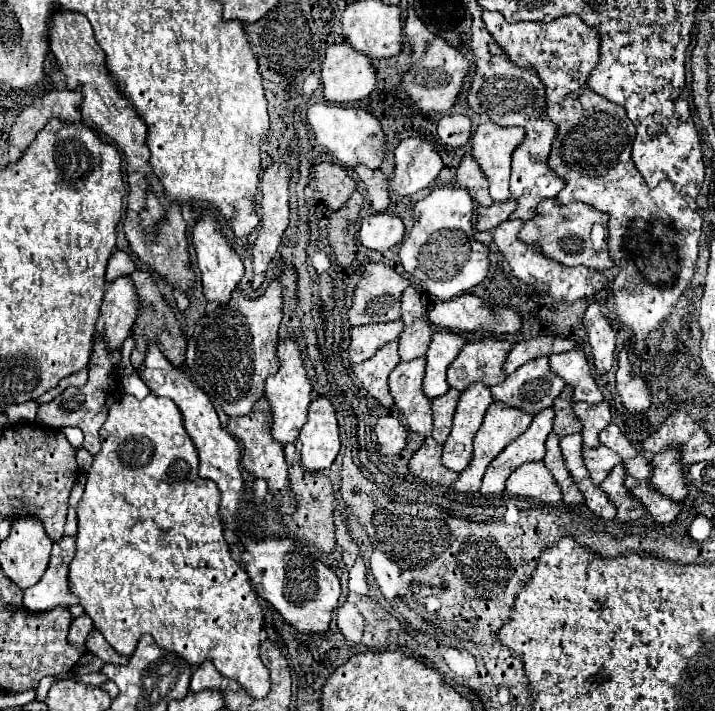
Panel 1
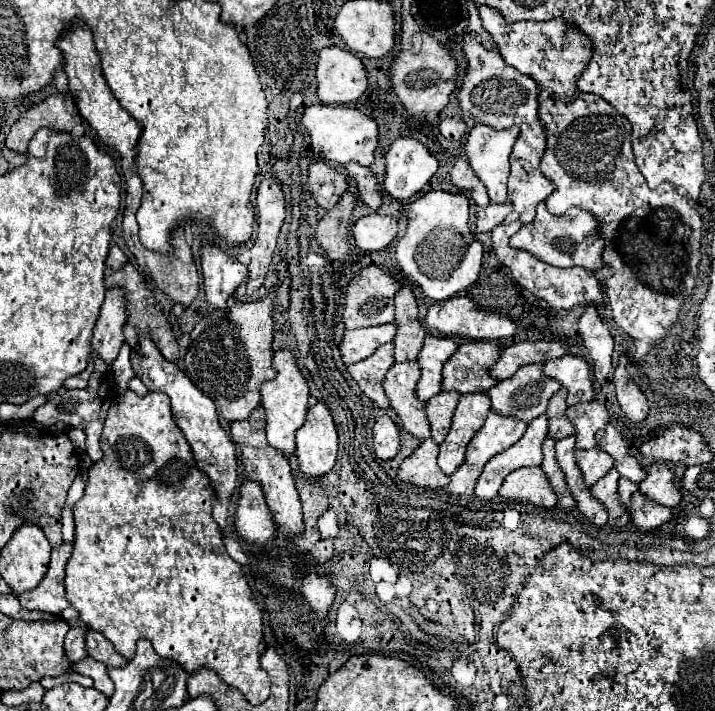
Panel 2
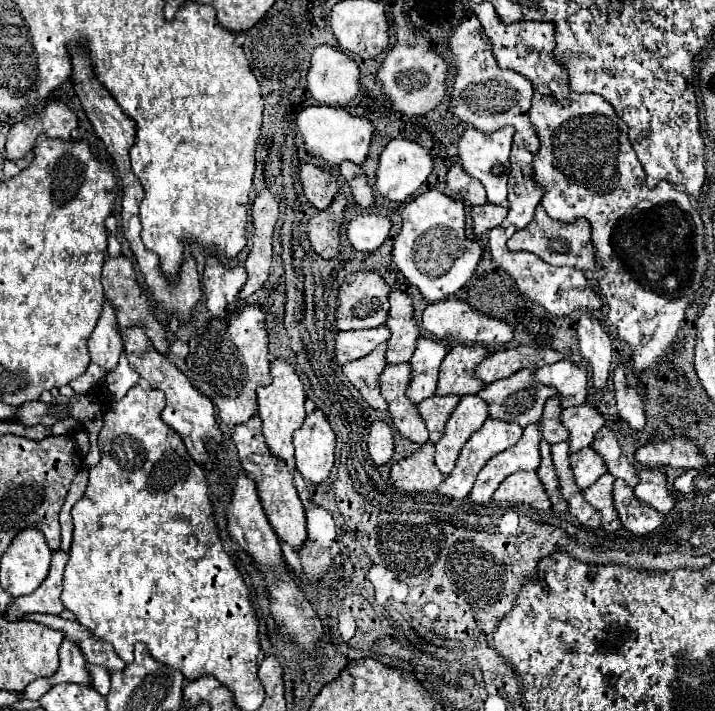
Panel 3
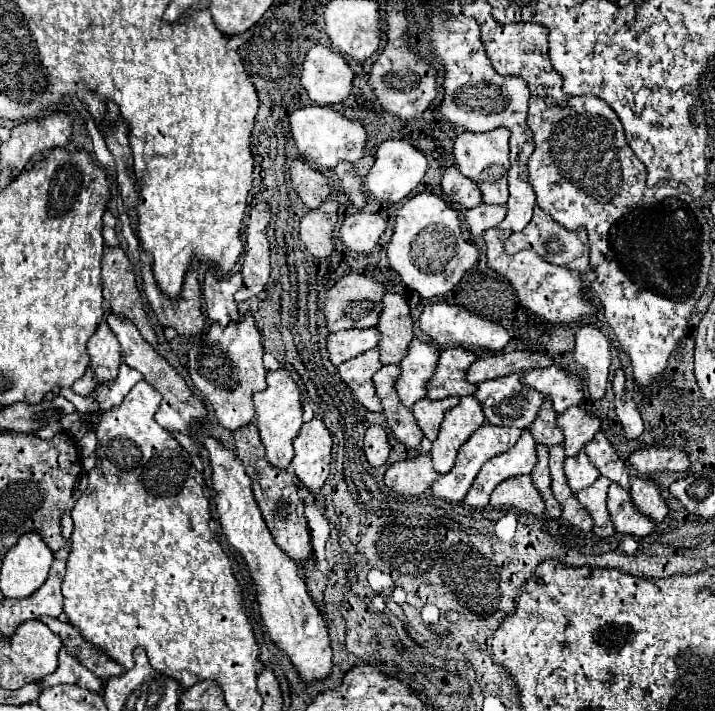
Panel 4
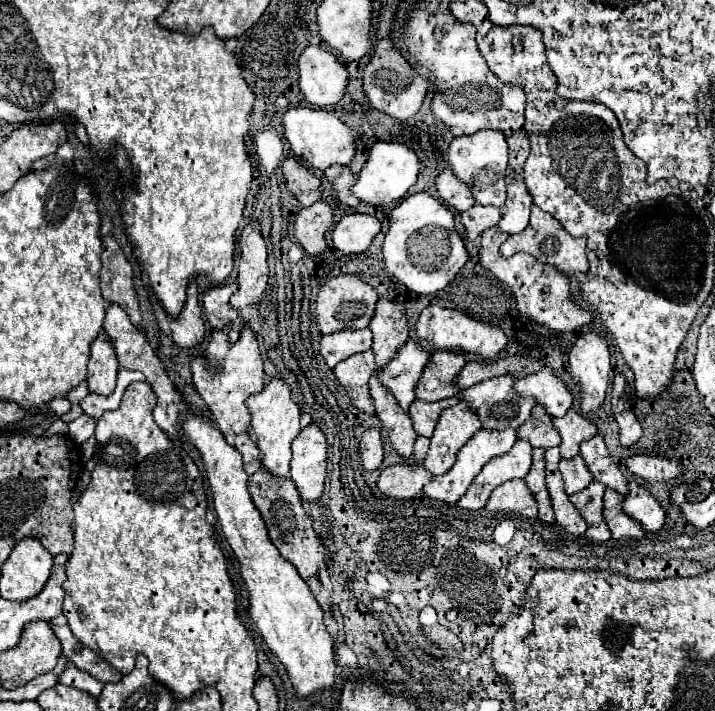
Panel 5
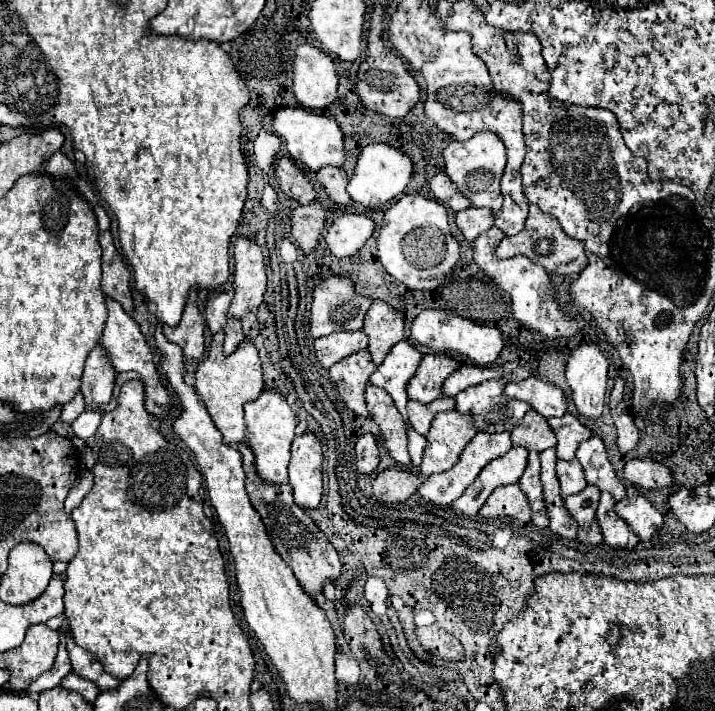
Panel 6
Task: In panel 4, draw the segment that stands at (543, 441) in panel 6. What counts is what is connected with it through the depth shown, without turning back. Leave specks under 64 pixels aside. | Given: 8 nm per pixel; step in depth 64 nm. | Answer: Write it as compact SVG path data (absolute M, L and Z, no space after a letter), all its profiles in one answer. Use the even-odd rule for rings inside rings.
M548 400L540 406L540 412L538 412L536 420L528 426L528 430L536 444L544 444L544 446L562 444L562 432L556 426L556 414Z

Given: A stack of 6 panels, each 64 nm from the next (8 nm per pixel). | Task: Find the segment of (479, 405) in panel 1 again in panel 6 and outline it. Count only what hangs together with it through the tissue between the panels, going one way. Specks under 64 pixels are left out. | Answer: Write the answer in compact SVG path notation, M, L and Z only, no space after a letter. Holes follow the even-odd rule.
M456 410L436 414L426 434L428 444L422 456L420 474L428 478L430 474L450 470L474 436L474 424L464 414Z

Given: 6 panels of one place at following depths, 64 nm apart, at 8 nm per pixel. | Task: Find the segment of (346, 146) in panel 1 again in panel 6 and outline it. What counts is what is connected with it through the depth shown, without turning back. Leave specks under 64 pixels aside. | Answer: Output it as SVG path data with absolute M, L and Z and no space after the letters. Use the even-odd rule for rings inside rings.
M280 108L274 114L272 130L276 136L280 136L286 142L288 156L312 172L324 166L342 166L344 162L344 142L342 142L344 134L340 126L326 116L320 116L302 108Z

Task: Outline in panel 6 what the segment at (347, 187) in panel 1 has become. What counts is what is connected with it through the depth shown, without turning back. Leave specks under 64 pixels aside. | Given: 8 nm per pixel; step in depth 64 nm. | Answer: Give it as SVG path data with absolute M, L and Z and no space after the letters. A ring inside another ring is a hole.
M280 158L276 164L276 182L278 188L294 198L300 204L308 204L316 198L316 190L312 182L302 174L302 170L290 160L290 158Z

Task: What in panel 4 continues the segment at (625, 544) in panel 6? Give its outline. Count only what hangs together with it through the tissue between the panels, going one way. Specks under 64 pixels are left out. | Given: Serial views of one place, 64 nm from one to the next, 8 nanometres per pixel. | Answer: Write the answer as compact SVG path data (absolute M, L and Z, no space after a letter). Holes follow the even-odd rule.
M614 484L608 488L608 512L616 532L620 534L642 538L654 530L654 522L642 518L642 514L638 514L634 506L630 506L630 492Z

